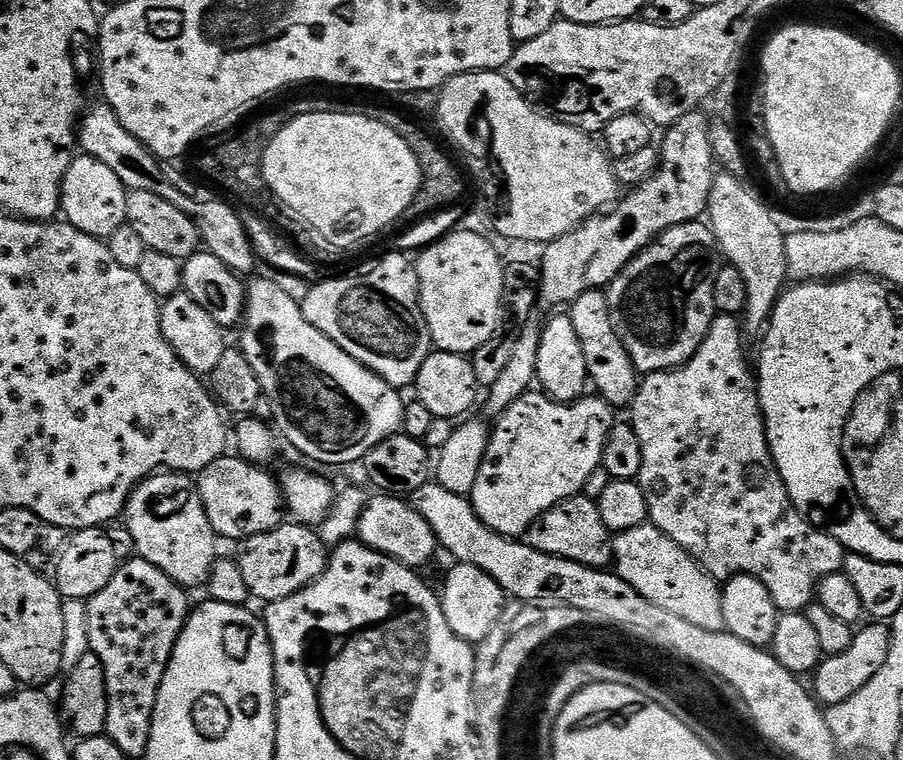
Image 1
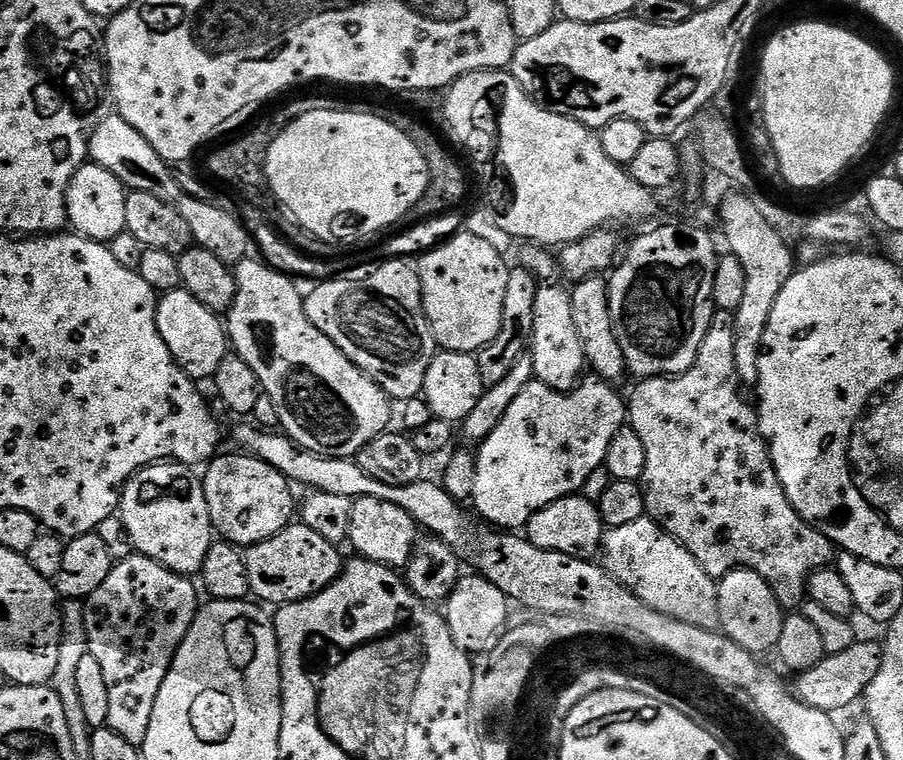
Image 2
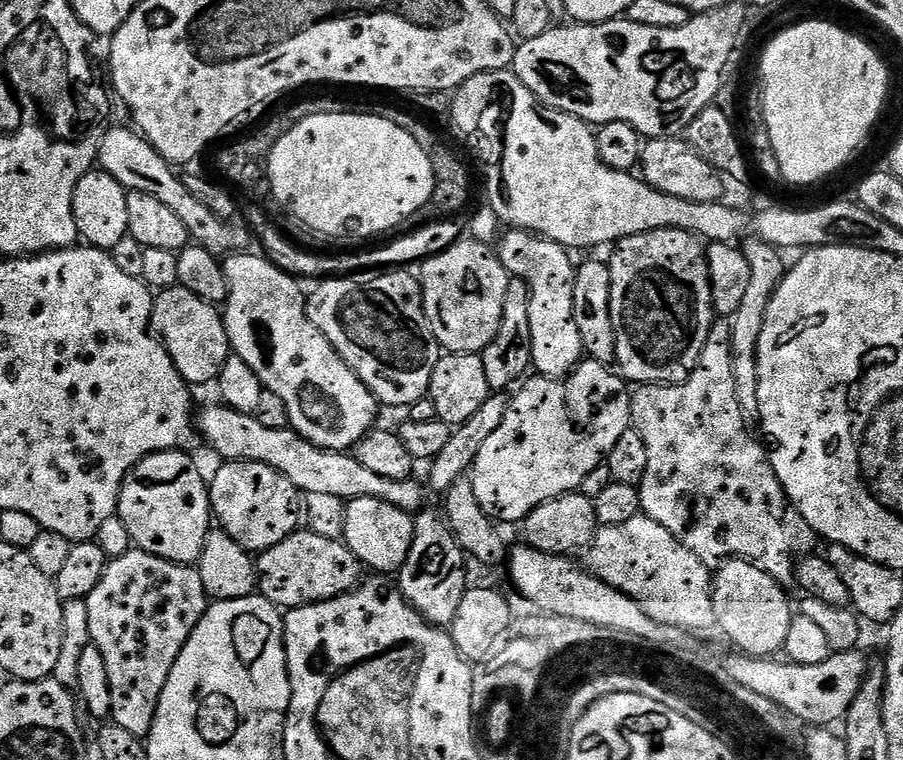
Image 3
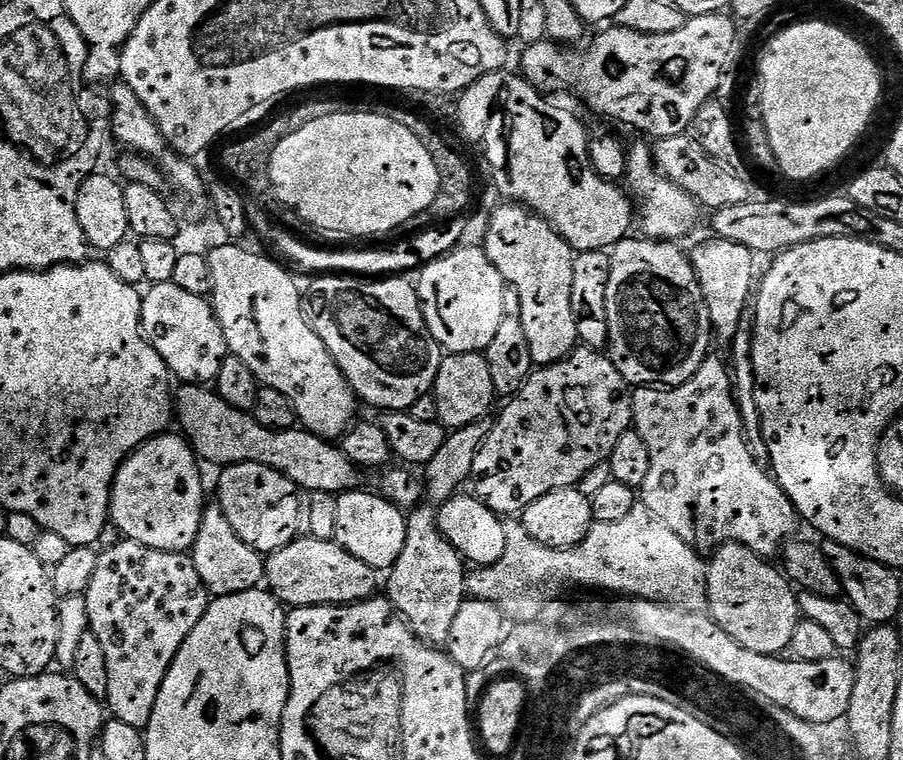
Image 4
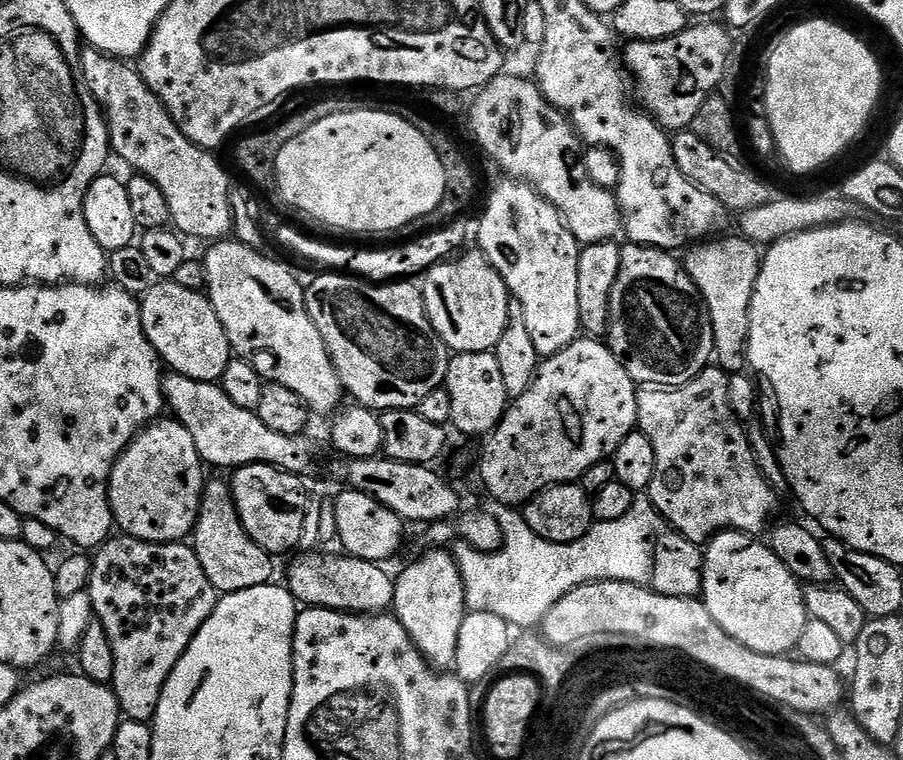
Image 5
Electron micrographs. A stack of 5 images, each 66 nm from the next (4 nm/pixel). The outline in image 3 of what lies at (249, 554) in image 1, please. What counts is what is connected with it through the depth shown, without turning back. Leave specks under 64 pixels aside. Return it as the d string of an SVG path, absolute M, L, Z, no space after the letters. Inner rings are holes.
M309 530L290 534L290 538L278 542L278 546L270 546L270 550L259 553L255 561L259 595L281 610L301 608L341 596L352 591L362 580L362 565L343 539L331 540Z

